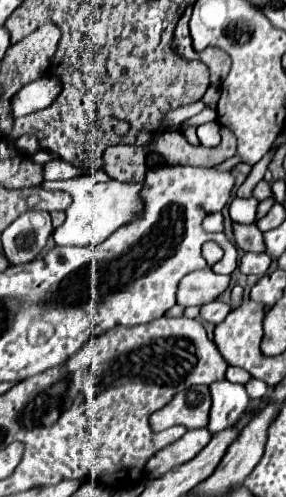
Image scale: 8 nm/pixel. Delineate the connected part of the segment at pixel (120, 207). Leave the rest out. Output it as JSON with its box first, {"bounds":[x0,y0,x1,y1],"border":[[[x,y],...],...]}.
{"bounds":[40,175,142,245],"border":[[[87,175],[62,181],[43,181],[40,186],[45,190],[64,190],[72,195],[66,221],[54,231],[56,245],[98,245],[142,209],[142,199],[138,195],[142,183],[98,183],[94,177]]]}

